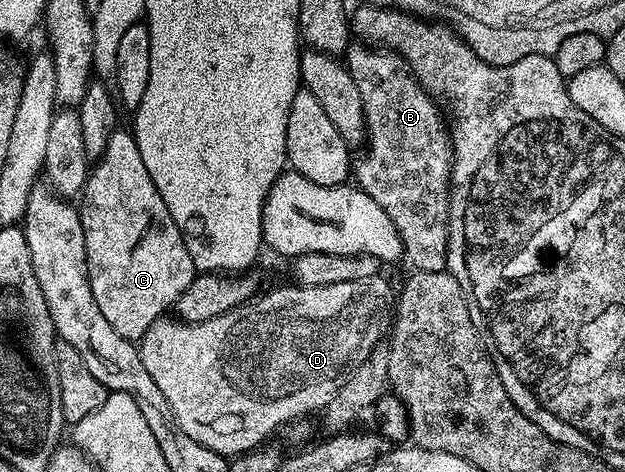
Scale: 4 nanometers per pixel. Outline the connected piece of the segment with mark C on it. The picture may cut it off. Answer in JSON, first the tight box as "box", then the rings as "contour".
{"box":[79,128,195,342],"contour":[[[128,128],[114,129],[107,147],[90,168],[79,197],[79,212],[87,243],[91,295],[95,295],[107,323],[123,339],[140,342],[141,336],[176,306],[179,295],[193,282],[195,270],[191,251],[187,251],[163,195],[151,183]]]}

